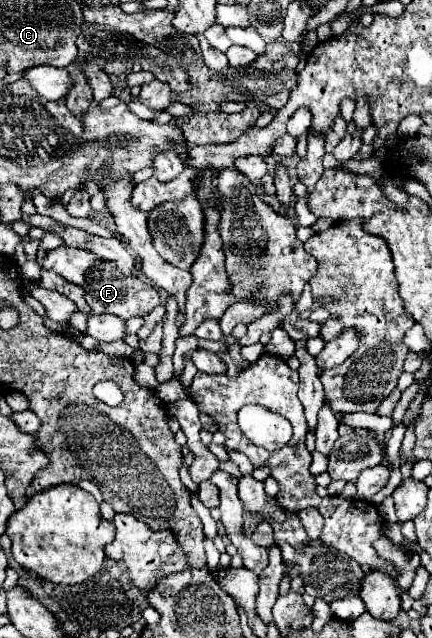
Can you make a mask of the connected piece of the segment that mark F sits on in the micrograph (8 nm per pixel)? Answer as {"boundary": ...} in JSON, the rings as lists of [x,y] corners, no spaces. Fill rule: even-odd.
{"boundary":[[[113,260],[95,262],[95,266],[91,266],[85,272],[83,290],[85,290],[85,300],[91,308],[91,314],[113,314],[113,316],[119,316],[121,320],[129,320],[133,316],[145,316],[155,306],[159,306],[157,288],[143,282],[137,276],[125,276],[123,272],[119,272]]]}

